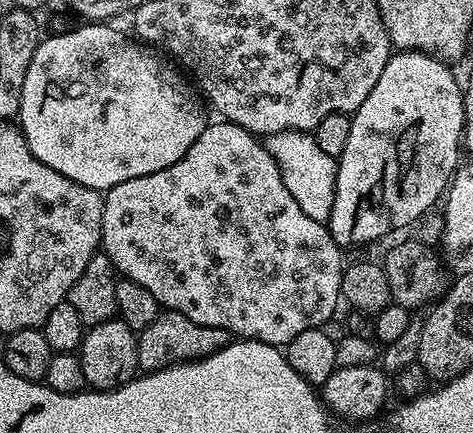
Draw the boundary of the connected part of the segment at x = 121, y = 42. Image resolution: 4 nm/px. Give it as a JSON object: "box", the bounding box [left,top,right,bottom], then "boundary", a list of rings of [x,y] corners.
{"box":[17,23,209,191],"boundary":[[[83,23],[80,29],[72,27],[65,34],[44,36],[37,51],[33,51],[29,71],[25,71],[25,91],[21,91],[21,111],[17,118],[29,151],[41,163],[100,191],[177,163],[209,124],[208,110],[200,94],[166,56],[158,57],[154,48],[111,27],[107,23]]]}

